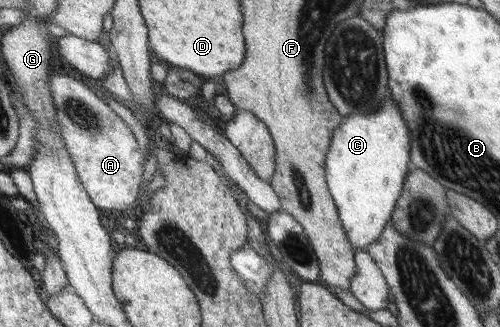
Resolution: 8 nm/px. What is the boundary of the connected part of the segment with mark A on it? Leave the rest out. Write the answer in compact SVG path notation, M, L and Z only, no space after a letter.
M68 74L55 75L52 77L52 89L64 139L94 203L101 209L124 213L137 206L145 158L139 154L137 140L127 122L109 106L106 97L91 90L84 79Z

